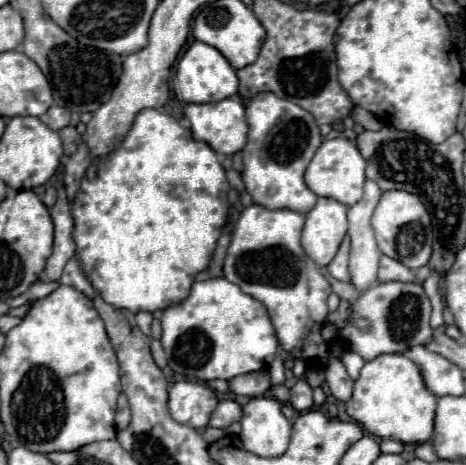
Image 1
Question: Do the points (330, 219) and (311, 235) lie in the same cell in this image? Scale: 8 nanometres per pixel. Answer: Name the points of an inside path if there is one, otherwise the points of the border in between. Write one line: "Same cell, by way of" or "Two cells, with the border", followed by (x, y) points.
Same cell, by way of (311, 234)

